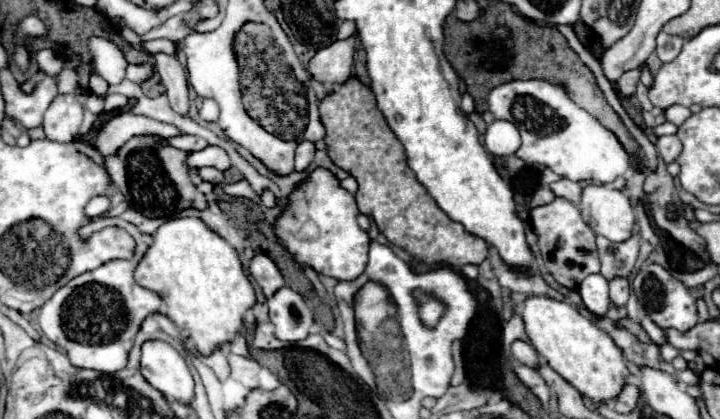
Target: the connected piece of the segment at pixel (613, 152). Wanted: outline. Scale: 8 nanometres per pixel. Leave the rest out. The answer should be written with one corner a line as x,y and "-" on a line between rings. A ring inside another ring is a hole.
545,80
509,82
489,92
487,104
495,118
509,120
519,128
523,144
517,156
529,164
543,164
569,180
591,180
595,184
613,182
631,168
631,154
619,138
603,128
595,116
569,100
561,86

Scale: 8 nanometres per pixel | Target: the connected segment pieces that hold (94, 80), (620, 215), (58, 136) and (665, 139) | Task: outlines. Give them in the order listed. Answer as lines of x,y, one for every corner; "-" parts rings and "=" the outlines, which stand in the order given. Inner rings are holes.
91,74
91,80
89,80
89,90
97,96
105,96
107,94
107,88
109,84
99,76
99,74
=
589,184
581,194
581,216
597,236
623,242
635,222
629,198
615,188
=
59,94
45,112
43,128
53,142
73,142
83,122
83,106
73,94
=
659,136
655,146
665,164
671,164
681,154
681,142
677,136

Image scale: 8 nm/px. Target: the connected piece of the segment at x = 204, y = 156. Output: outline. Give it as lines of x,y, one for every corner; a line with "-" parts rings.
207,146
207,148
199,150
199,152
191,152
187,156
187,164
191,168
203,168
203,166
211,166
211,168
217,168
217,170
231,168
227,152
223,148
219,148
219,146

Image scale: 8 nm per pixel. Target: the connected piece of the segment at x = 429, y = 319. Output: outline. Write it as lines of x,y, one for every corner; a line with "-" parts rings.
415,292
415,298
417,298
419,304
421,304
421,308
419,308
421,320
423,320
427,326
435,326
437,320
441,318
441,314
443,314
443,304
439,304
437,300
429,298
429,296
423,294
423,292

